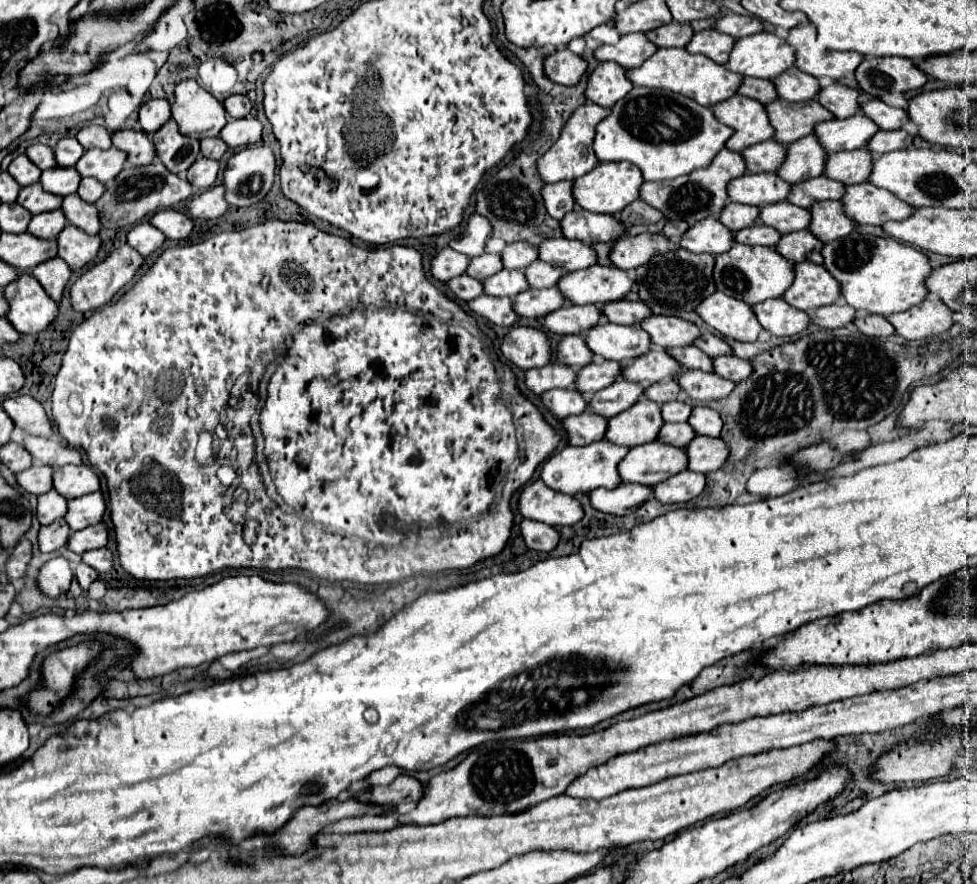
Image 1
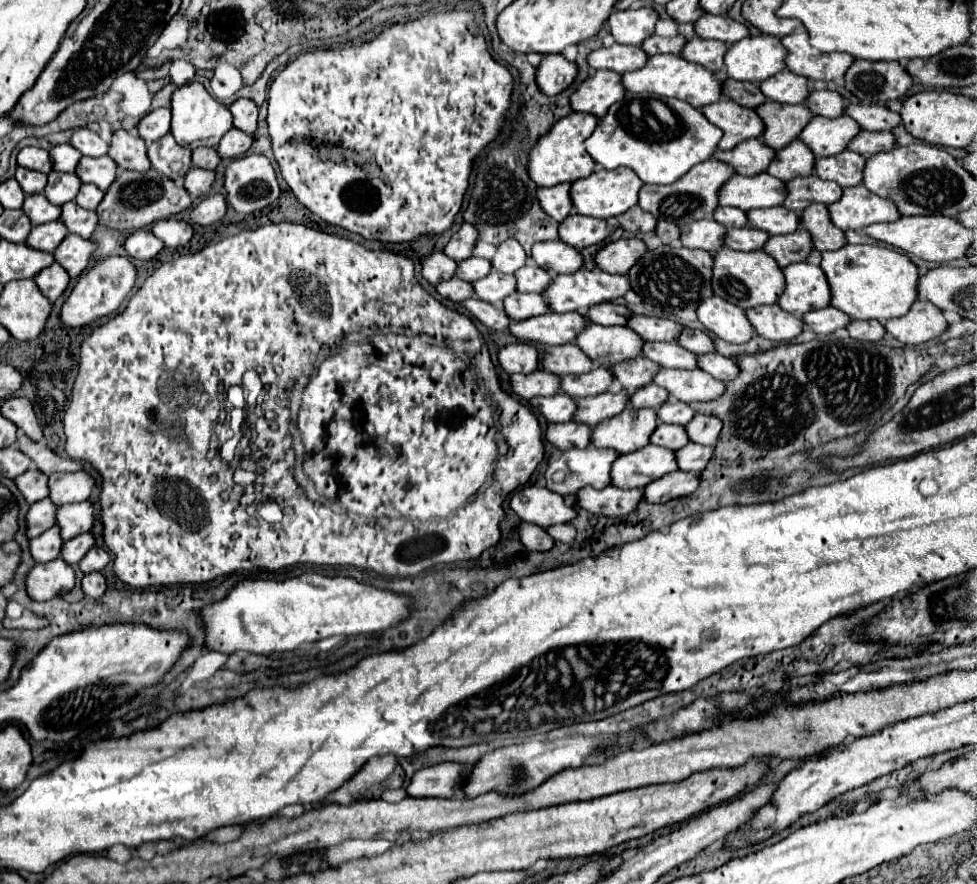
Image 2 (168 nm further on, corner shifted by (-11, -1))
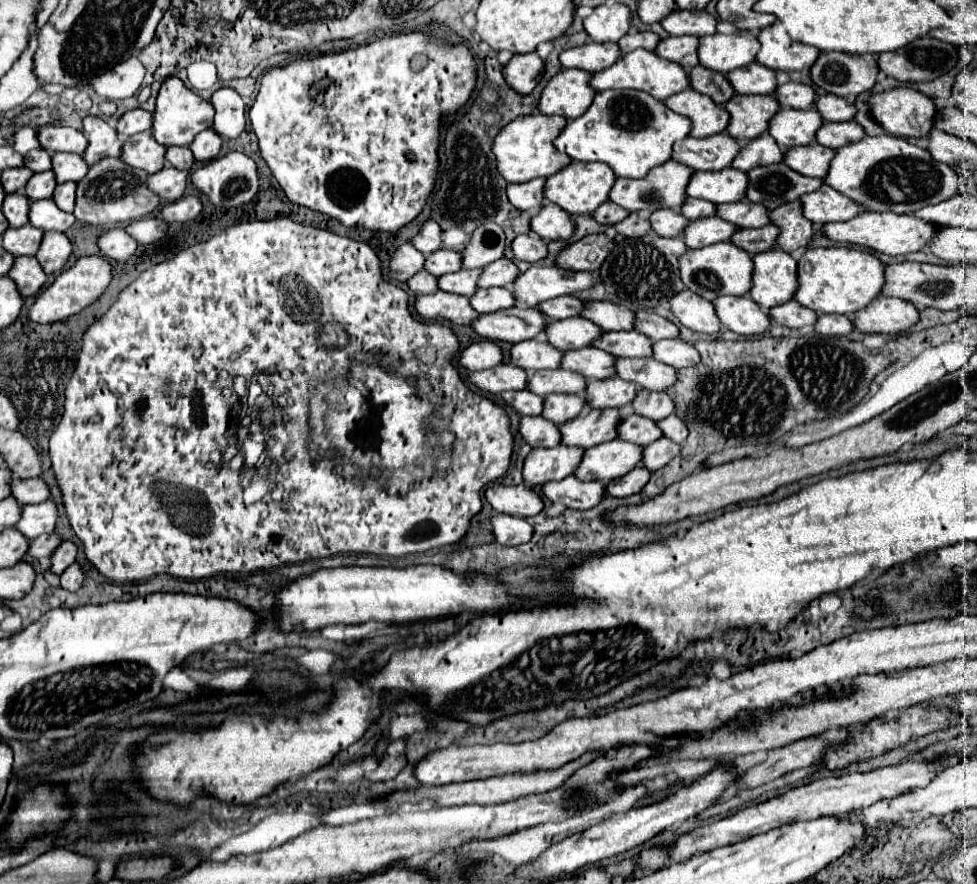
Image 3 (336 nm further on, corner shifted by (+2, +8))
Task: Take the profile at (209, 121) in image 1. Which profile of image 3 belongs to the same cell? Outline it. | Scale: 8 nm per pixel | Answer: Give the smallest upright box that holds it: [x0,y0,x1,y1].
[151,75,215,147]

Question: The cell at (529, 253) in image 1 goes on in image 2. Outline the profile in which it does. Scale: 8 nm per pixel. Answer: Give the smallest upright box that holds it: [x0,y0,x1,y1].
[492,238,526,274]

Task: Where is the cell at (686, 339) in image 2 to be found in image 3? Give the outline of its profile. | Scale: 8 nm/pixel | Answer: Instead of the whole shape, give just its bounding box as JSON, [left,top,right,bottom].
[635,311,679,341]

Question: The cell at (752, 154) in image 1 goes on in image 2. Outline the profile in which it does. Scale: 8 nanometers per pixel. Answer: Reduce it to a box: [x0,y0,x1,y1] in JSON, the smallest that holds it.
[714,138,776,176]

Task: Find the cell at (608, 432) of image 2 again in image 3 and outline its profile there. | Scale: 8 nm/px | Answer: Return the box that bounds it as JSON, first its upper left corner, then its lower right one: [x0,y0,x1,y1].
[559,409,619,449]

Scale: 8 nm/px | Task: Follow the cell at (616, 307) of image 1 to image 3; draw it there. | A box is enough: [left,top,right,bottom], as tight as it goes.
[537,295,583,319]

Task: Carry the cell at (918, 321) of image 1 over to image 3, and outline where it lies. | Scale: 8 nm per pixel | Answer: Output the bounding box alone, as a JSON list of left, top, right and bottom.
[849,297,919,335]

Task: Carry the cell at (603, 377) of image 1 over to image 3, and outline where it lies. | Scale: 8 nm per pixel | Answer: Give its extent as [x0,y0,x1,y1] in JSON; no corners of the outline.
[527,369,585,395]

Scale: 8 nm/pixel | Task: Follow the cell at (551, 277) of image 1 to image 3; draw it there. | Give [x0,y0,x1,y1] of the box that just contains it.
[477,259,519,287]

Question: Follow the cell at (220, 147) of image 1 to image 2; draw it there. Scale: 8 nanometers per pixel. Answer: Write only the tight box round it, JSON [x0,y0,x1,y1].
[192,148,220,170]

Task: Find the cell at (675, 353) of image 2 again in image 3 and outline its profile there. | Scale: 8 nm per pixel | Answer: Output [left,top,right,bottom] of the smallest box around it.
[591,331,651,357]

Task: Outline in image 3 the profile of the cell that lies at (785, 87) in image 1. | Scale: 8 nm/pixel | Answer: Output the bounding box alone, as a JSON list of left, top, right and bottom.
[725,61,777,95]

